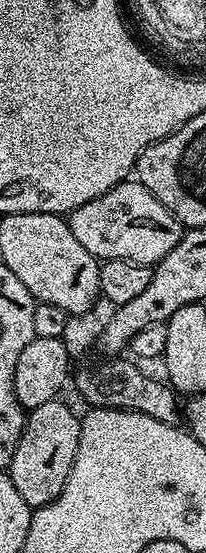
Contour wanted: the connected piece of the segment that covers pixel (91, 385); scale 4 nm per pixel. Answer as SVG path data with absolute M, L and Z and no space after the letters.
M111 357L103 360L105 362L79 364L73 373L73 385L80 395L87 401L87 405L94 408L111 408L135 410L138 413L150 415L161 423L170 426L180 426L183 421L181 405L178 405L178 396L174 389L166 382L152 381L143 376L136 362L127 361L125 357Z

